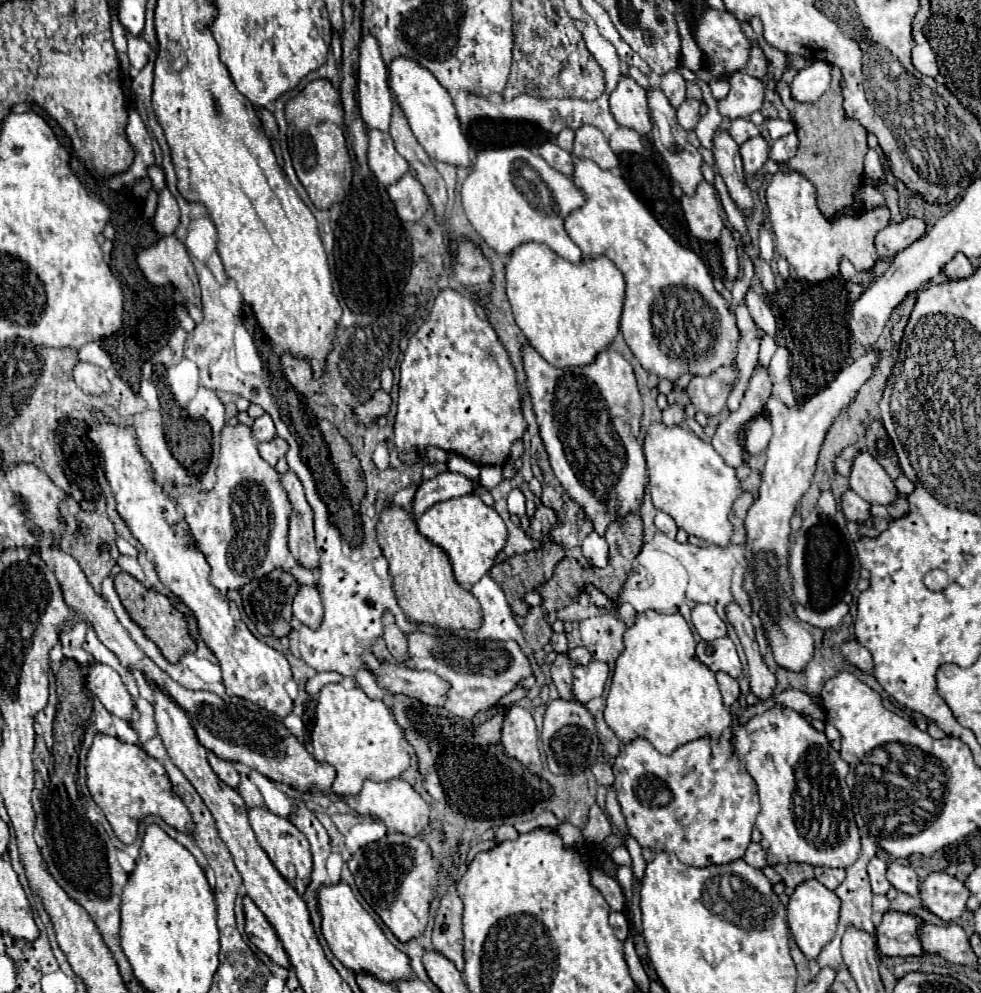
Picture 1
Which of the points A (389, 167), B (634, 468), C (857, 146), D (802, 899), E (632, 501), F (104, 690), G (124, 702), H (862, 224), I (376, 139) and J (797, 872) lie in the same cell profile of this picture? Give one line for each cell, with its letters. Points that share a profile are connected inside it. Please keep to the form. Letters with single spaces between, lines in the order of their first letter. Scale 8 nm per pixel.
A I
B E
C
D
F G
H
J

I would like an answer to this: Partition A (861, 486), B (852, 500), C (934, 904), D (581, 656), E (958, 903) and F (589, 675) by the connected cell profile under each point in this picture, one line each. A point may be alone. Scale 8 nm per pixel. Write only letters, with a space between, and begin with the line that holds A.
A
B
C E
D
F

